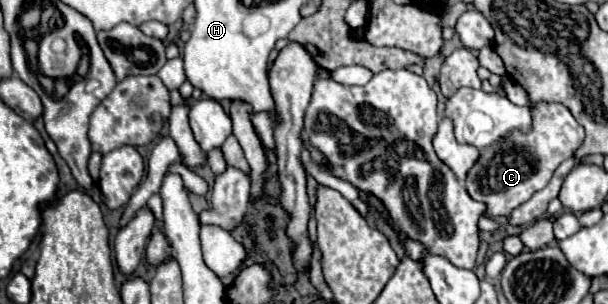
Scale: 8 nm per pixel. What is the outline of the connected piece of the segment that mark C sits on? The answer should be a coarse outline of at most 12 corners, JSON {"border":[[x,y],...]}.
{"border":[[531,103],[527,133],[485,147],[467,193],[509,215],[573,157],[585,131],[563,103]]}

